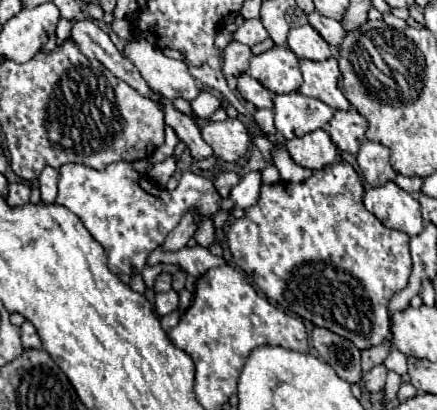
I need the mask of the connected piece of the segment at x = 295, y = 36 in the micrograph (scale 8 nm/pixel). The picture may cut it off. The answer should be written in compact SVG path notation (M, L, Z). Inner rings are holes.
M309 23L289 31L287 45L299 59L325 61L327 57L331 57L329 43L325 43L325 39L321 39L321 35L317 35L317 31L313 31Z

